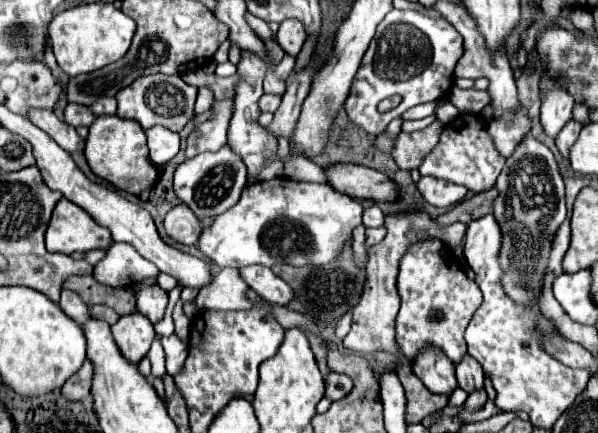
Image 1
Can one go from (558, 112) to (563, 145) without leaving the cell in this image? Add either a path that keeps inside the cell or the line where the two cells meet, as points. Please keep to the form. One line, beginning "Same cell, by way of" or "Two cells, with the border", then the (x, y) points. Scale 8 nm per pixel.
Two cells, with the border (555, 139), (559, 135), (559, 132), (567, 125), (567, 122), (573, 119)

